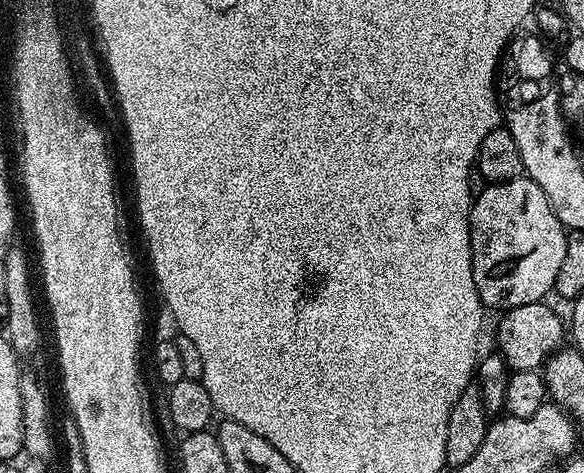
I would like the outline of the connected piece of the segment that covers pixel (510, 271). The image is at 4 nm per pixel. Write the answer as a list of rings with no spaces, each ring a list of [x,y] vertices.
[[[527,175],[518,176],[509,182],[487,184],[484,192],[474,197],[471,202],[471,261],[473,262],[473,282],[477,282],[477,294],[484,309],[499,308],[506,310],[538,304],[555,286],[557,270],[561,270],[561,261],[565,258],[567,232],[563,223],[553,214],[549,198],[530,180]]]

